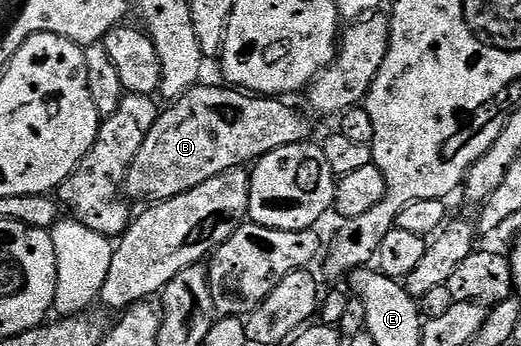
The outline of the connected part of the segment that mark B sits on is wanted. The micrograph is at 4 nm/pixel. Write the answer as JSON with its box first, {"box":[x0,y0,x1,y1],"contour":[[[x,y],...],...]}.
{"box":[125,86,312,205],"contour":[[[196,86],[188,90],[180,100],[170,101],[160,111],[157,122],[149,130],[149,134],[145,138],[145,142],[141,142],[141,150],[137,150],[137,158],[133,158],[133,162],[127,171],[127,183],[125,185],[125,196],[128,201],[147,200],[148,205],[160,204],[163,200],[173,198],[177,194],[185,194],[189,190],[193,190],[193,186],[201,186],[201,182],[209,182],[209,178],[217,178],[217,174],[225,174],[230,172],[232,168],[243,168],[244,166],[254,165],[255,161],[261,159],[265,154],[269,154],[273,150],[277,150],[281,146],[293,146],[294,144],[305,144],[312,139],[311,124],[294,108],[293,105],[287,104],[286,99],[276,98],[273,96],[260,96],[258,94],[248,94],[242,90],[236,90],[231,86],[222,86],[223,88],[203,88],[204,86]]]}

